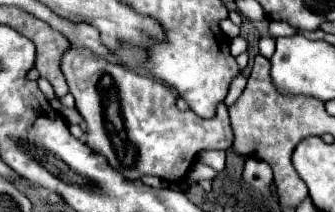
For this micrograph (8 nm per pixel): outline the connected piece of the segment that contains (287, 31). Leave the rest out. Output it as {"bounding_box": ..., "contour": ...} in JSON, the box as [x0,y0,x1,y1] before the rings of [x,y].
{"bounding_box":[269,21,297,37],"contour":[[[271,21],[269,23],[269,33],[271,33],[271,37],[281,37],[281,35],[295,35],[297,33],[297,29],[295,27],[291,27],[289,23],[285,23],[285,21]]]}

